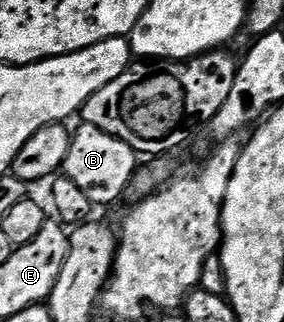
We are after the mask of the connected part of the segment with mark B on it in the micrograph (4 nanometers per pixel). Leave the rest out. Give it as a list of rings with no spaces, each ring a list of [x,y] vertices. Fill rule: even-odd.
[[[81,123],[78,131],[72,132],[71,149],[67,149],[67,161],[63,174],[87,197],[91,197],[94,205],[113,203],[124,191],[130,190],[133,176],[139,170],[139,156],[127,141],[119,141],[119,137],[111,137],[111,133],[103,133],[103,129],[95,129],[95,125]]]

